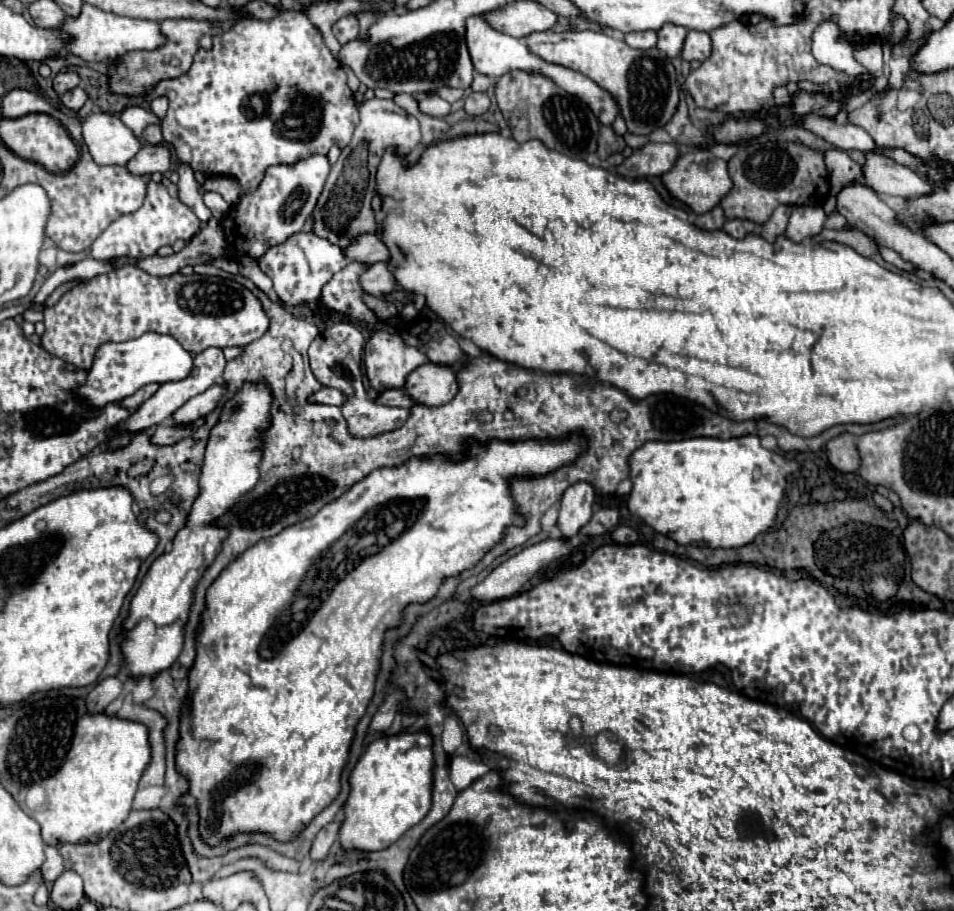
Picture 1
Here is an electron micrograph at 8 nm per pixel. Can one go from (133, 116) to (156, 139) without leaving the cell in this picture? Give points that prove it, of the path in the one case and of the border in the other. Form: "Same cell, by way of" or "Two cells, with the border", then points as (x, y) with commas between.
Two cells, with the border (141, 138), (142, 131), (144, 131), (144, 129), (148, 125), (161, 124)

